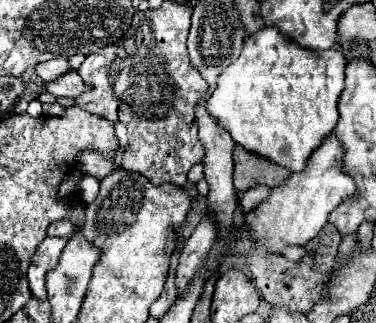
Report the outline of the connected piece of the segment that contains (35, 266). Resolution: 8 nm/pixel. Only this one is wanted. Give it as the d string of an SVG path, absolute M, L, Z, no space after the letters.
M78 228L70 236L64 236L64 238L46 236L44 242L40 244L40 248L38 248L38 252L32 258L32 264L28 268L28 284L30 284L30 292L32 292L34 298L46 300L46 274L56 268L64 246L68 244L68 240L76 232L78 232Z

